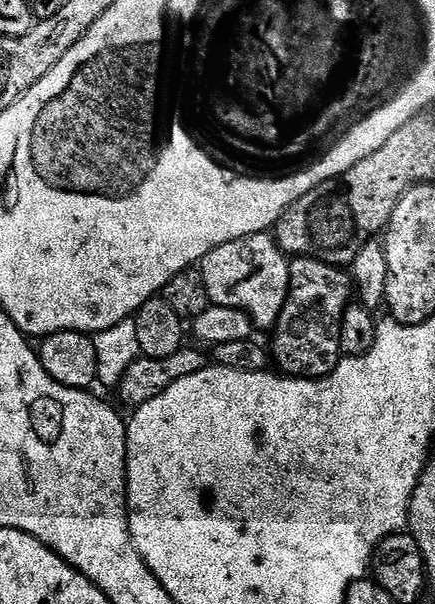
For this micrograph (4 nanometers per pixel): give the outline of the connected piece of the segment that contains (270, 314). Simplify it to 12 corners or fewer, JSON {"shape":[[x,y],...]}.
{"shape":[[270,232],[219,245],[201,272],[212,305],[274,330],[291,267]]}

